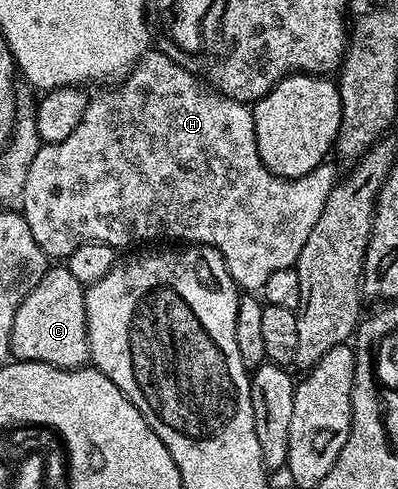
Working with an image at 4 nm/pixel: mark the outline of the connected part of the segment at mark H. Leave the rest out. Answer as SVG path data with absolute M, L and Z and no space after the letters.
M157 47L147 51L118 83L115 89L110 89L99 97L91 96L86 103L84 119L80 119L76 131L72 131L72 135L68 135L68 139L60 143L43 144L36 151L36 159L32 159L32 167L28 167L28 179L24 179L24 187L20 194L20 212L32 231L32 239L40 243L47 258L70 257L72 251L76 251L76 247L84 247L84 243L89 241L121 247L134 245L137 241L154 241L157 237L171 237L174 243L210 245L216 251L220 251L232 279L242 291L260 291L275 271L295 268L300 259L300 251L304 251L304 243L308 243L308 234L312 227L316 227L316 219L320 219L320 211L324 211L324 203L328 203L328 195L334 190L336 176L334 177L334 169L330 163L317 165L312 172L303 177L278 177L272 171L268 171L268 167L264 167L260 159L260 151L256 145L253 108L209 88L202 89L201 83L184 66L177 65L168 54L161 53Z

